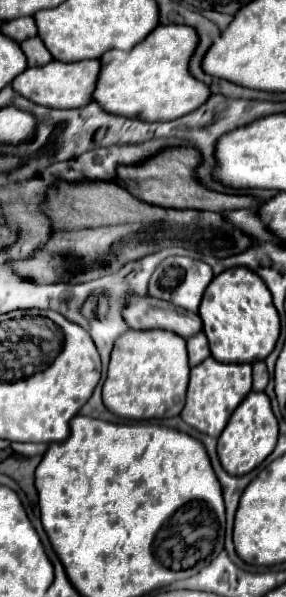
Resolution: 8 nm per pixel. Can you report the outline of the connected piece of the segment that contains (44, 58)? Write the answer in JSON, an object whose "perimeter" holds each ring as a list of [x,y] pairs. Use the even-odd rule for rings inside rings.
{"perimeter":[[[38,36],[28,38],[26,42],[20,42],[20,48],[26,54],[28,66],[44,66],[44,64],[48,64],[52,60],[50,52],[46,50],[46,46],[42,44],[42,40]]]}

